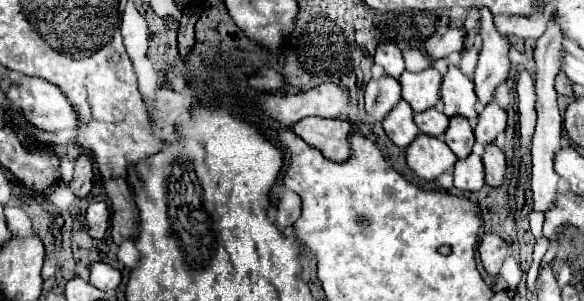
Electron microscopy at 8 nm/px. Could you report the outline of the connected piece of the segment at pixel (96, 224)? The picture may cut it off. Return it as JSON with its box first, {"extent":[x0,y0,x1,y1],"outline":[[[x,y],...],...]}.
{"extent":[85,201,109,239],"outline":[[[99,201],[99,203],[91,203],[87,213],[85,213],[85,219],[87,219],[87,233],[89,237],[95,237],[95,239],[101,239],[109,227],[109,209],[107,209],[107,203],[105,201]]]}

